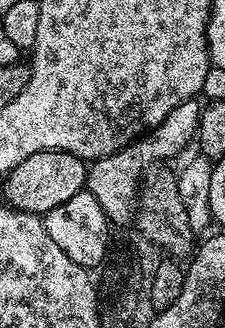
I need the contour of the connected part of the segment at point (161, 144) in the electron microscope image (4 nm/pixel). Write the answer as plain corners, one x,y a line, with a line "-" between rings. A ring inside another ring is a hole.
197,99
185,100
169,112
164,122
145,133
142,137
131,141
120,151
102,156
93,161
87,169
86,188
101,204
106,217
115,225
129,220
134,214
134,203
137,192
146,172
162,160
178,155
197,135
199,114
202,106

